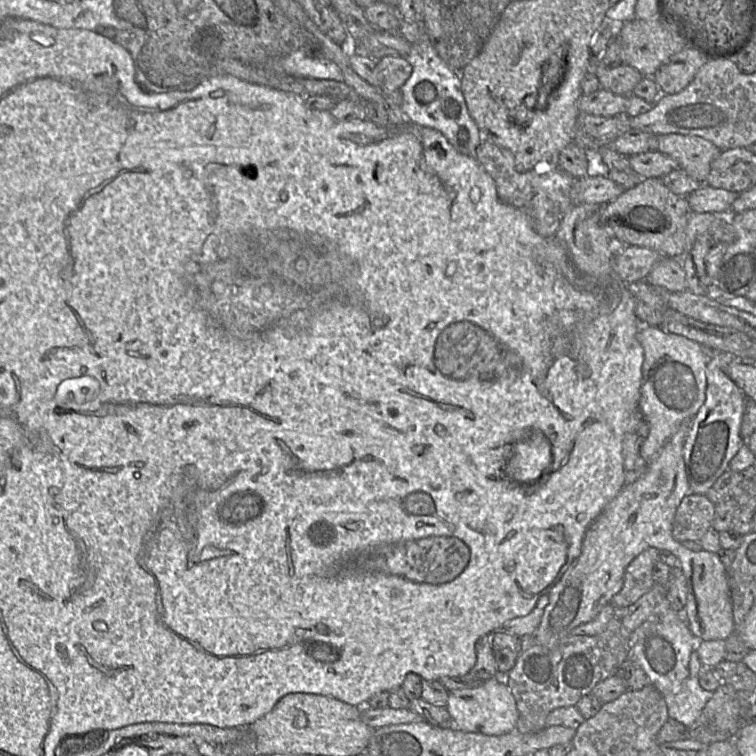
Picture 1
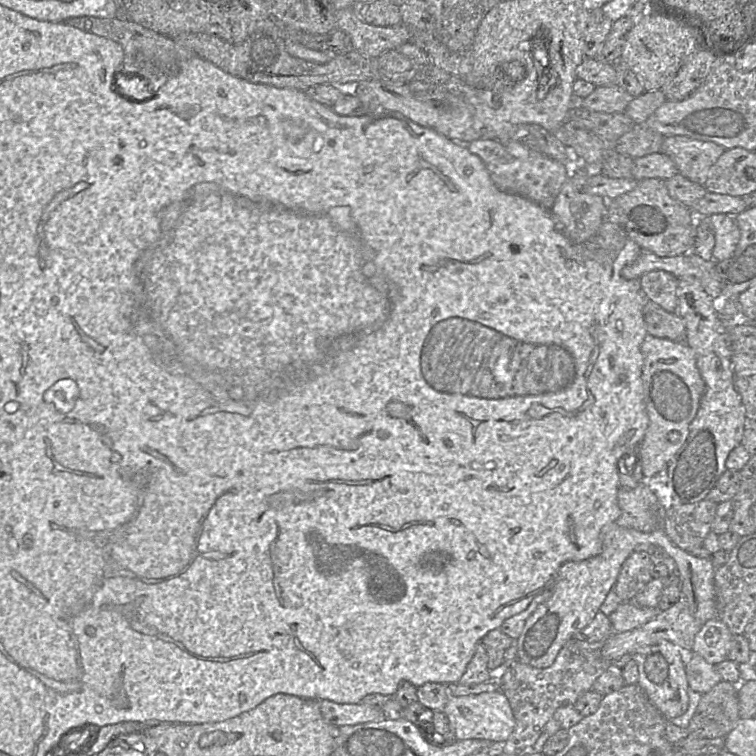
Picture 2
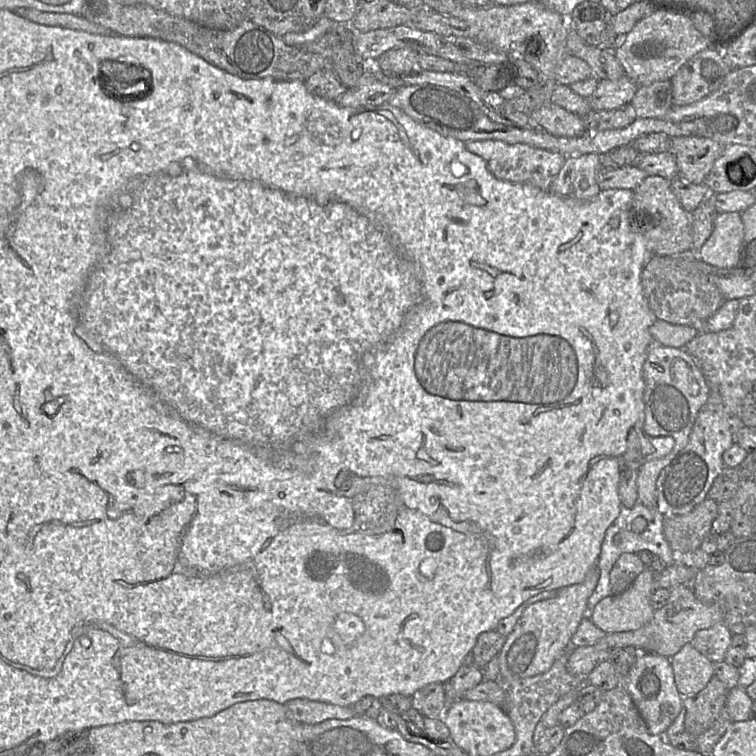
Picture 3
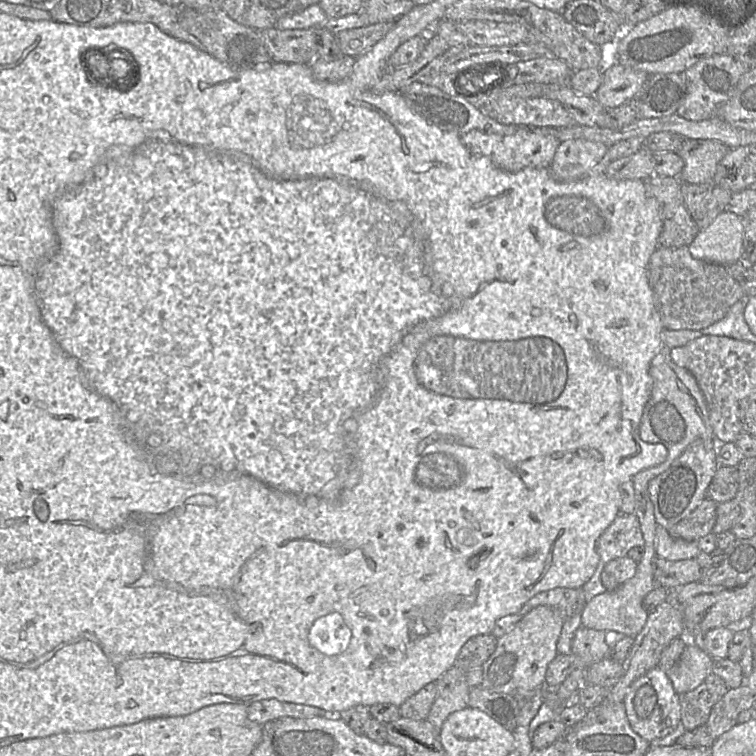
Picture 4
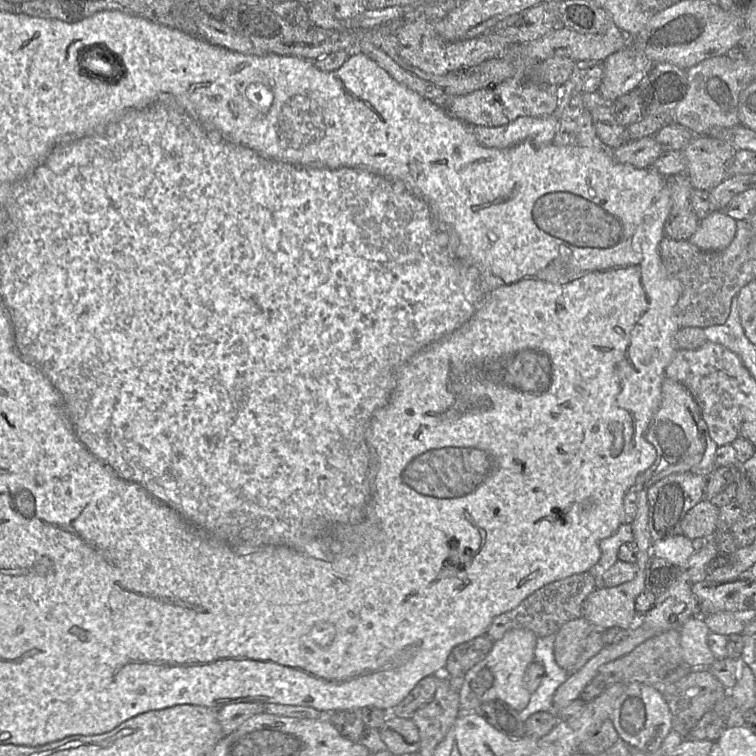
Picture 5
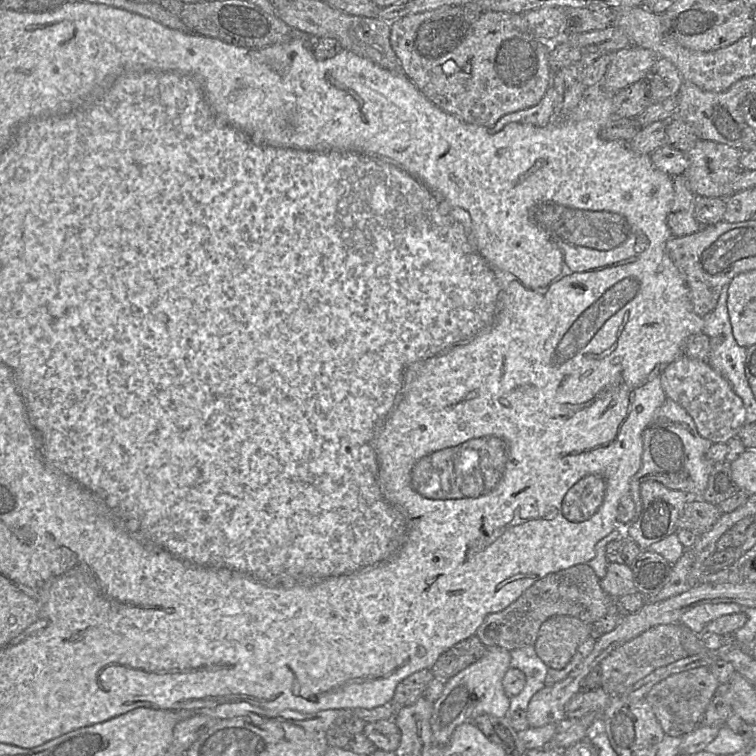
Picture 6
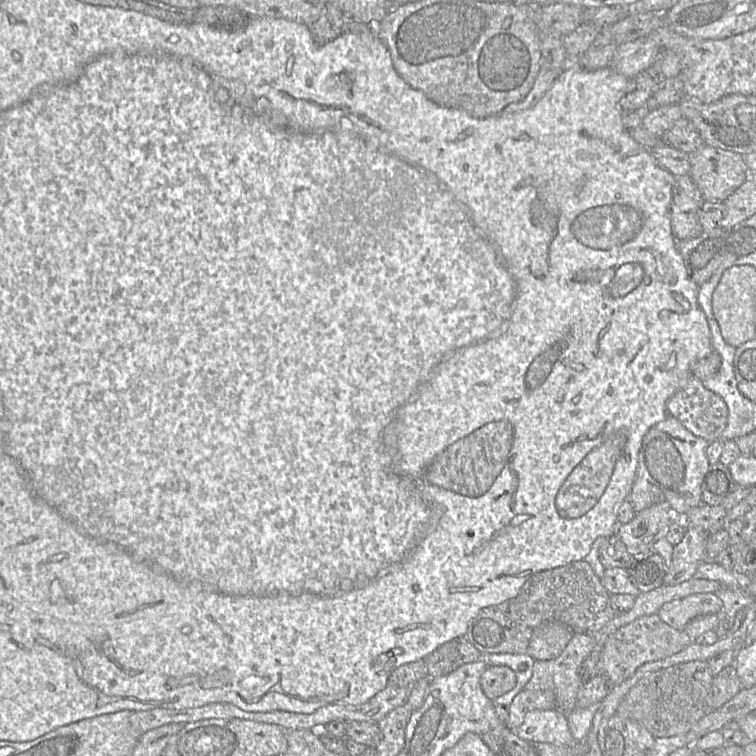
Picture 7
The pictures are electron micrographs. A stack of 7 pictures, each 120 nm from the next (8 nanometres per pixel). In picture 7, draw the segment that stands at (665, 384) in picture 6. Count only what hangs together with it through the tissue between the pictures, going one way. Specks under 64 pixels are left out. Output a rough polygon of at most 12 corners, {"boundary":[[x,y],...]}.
{"boundary":[[690,374],[666,404],[693,435],[720,440],[728,407]]}

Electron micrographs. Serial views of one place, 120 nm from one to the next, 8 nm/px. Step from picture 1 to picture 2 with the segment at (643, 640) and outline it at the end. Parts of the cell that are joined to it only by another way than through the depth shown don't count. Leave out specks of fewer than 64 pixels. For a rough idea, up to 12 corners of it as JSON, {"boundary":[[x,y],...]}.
{"boundary":[[663,641],[631,655],[637,684],[667,721],[688,707],[684,652]]}

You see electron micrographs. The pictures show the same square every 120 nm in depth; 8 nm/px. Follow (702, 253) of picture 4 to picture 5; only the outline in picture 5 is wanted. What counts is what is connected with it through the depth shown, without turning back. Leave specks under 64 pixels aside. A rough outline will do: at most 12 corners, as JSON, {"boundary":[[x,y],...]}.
{"boundary":[[723,211],[701,219],[689,241],[721,251],[735,237],[737,221]]}

